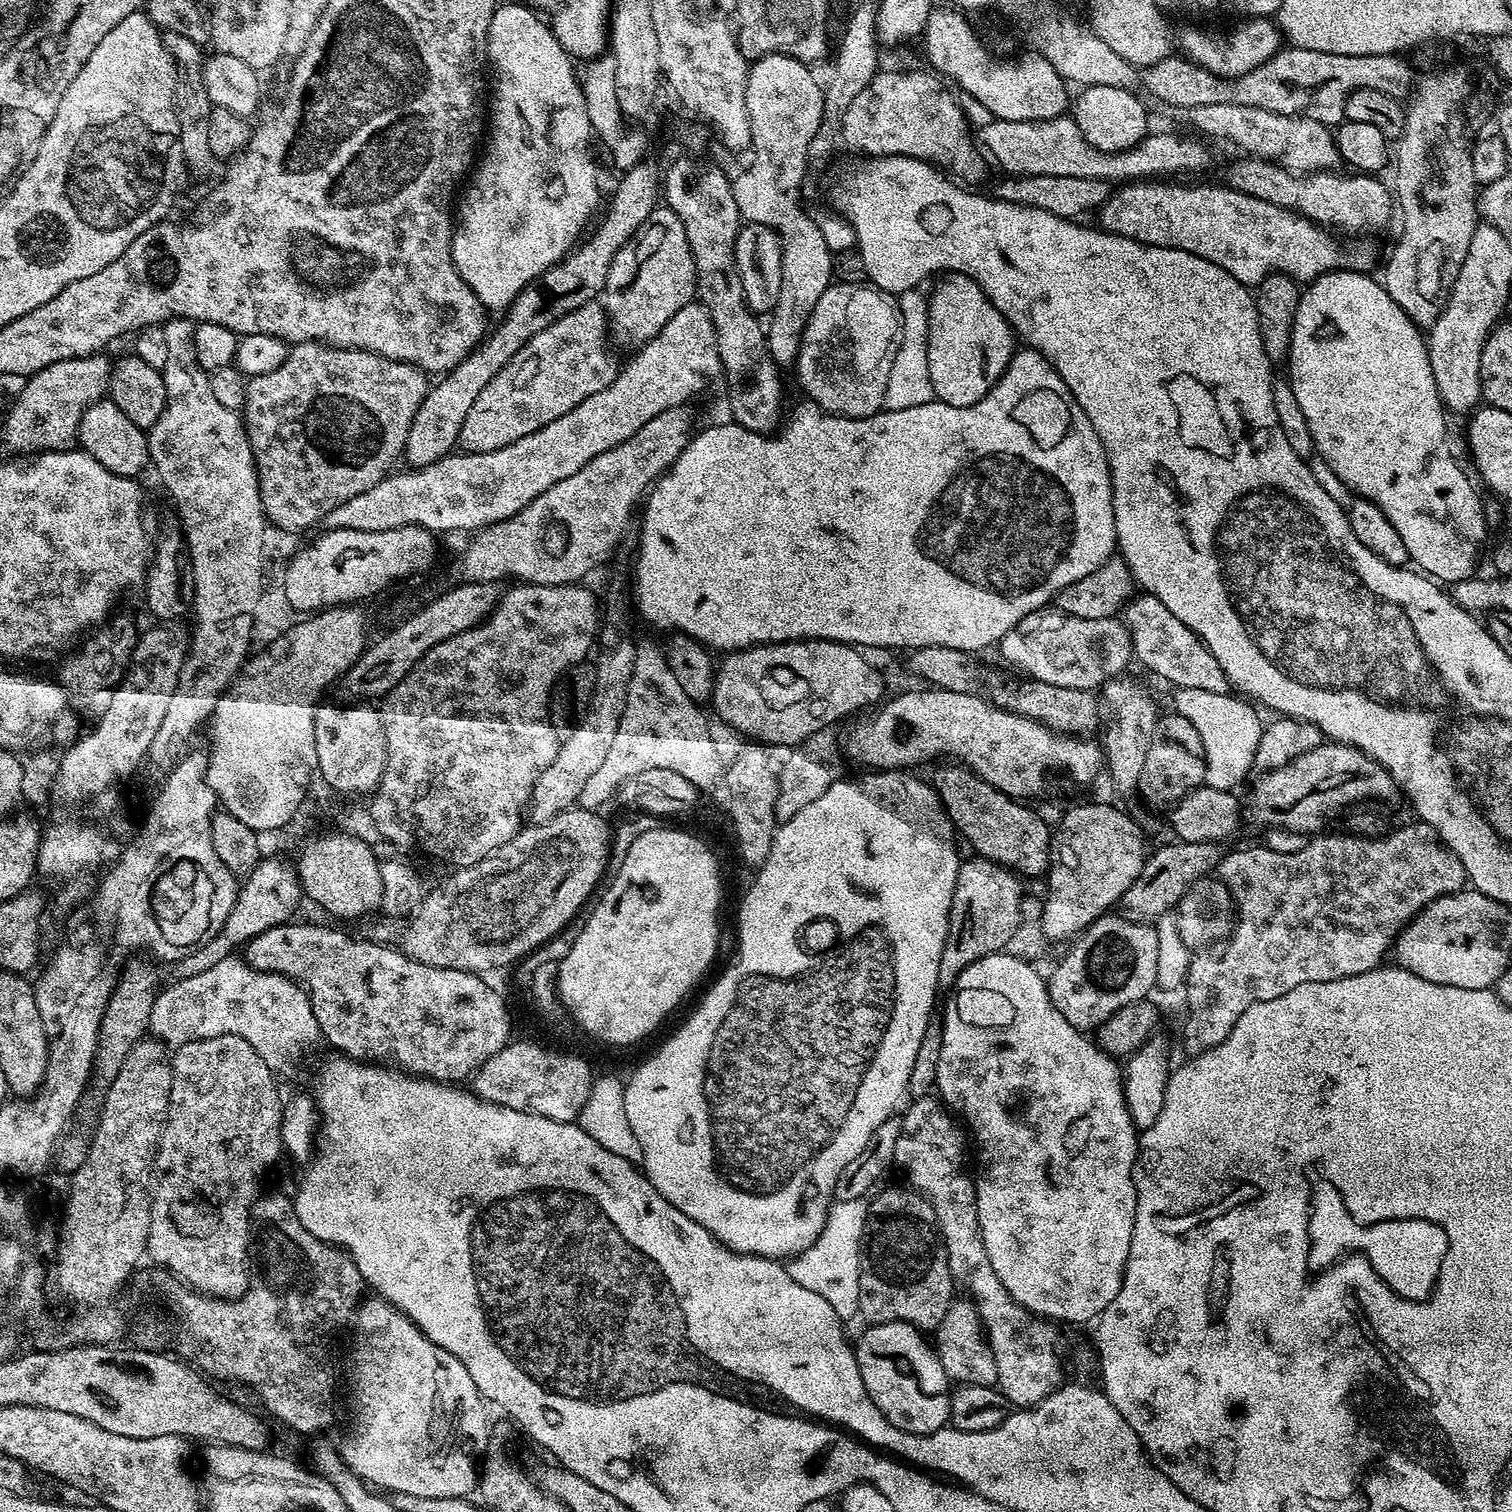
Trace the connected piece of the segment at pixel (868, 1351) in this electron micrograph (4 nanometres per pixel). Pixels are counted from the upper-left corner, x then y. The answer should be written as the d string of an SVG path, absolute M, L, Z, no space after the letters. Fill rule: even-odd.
M887 1320L884 1324L873 1324L865 1327L860 1341L855 1341L854 1351L858 1370L862 1374L862 1382L878 1410L891 1424L898 1426L898 1430L906 1430L915 1436L930 1434L945 1427L949 1423L951 1414L950 1381L942 1370L942 1362L936 1357L936 1349L926 1341L925 1333L913 1324L901 1320Z

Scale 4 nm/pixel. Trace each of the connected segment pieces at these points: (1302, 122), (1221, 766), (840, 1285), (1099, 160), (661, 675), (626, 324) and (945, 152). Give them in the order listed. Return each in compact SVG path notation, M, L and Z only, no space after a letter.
M1147 95L1144 100L1148 123L1154 128L1166 128L1174 121L1188 122L1204 132L1205 137L1212 136L1228 140L1242 148L1247 155L1257 159L1277 163L1281 168L1297 174L1311 174L1329 171L1340 162L1335 135L1329 125L1314 122L1307 116L1288 116L1274 114L1254 106L1239 106L1234 103L1210 103L1207 106L1173 107L1162 98Z
M1179 688L1173 695L1175 713L1192 722L1202 738L1207 763L1205 785L1212 789L1233 791L1253 769L1264 725L1256 712L1258 710L1249 701L1228 692L1217 694L1210 690Z
M864 1198L836 1200L828 1209L824 1228L816 1241L797 1252L786 1264L790 1278L794 1278L794 1282L798 1282L798 1286L805 1290L826 1298L826 1302L830 1302L834 1314L838 1314L842 1322L857 1319L860 1310L860 1246L864 1243L864 1223L868 1221L868 1205L869 1201Z
M1065 114L1053 120L1010 122L993 119L992 124L978 132L981 149L1008 174L1026 176L1069 176L1070 178L1094 178L1117 182L1134 182L1143 178L1158 178L1166 172L1196 172L1208 164L1208 148L1205 141L1179 136L1174 130L1160 130L1140 140L1127 152L1103 152L1098 146L1090 146L1078 130L1075 119Z
M641 641L636 647L634 673L631 674L626 709L618 724L617 735L613 737L613 743L605 755L605 761L596 773L593 773L593 777L586 782L585 789L579 795L577 800L579 807L592 811L603 809L602 806L606 802L613 801L614 795L626 780L653 768L673 769L674 772L681 773L684 778L690 780L699 790L705 790L705 788L708 790L716 786L724 770L724 760L722 762L718 748L710 734L708 720L703 710L704 708L690 698L681 683L677 681L677 677L667 665L663 649L652 642Z
M658 206L652 212L652 217L642 225L632 236L630 242L626 242L626 246L622 250L618 250L618 254L614 258L614 262L610 266L610 274L606 274L606 282L602 293L602 307L604 313L608 316L608 323L611 331L616 332L624 340L629 340L635 346L643 346L652 340L658 334L658 330L662 330L662 326L666 326L666 322L670 322L670 318L674 318L674 314L678 314L678 310L682 310L682 306L693 303L696 296L696 266L692 251L690 250L690 242L686 240L686 230L682 226L682 222L677 218L675 212L667 206Z
M878 71L845 112L844 125L841 126L843 143L857 148L858 151L864 152L860 154L865 154L870 158L873 156L913 156L916 160L927 160L937 169L947 170L953 177L961 176L961 178L956 177L961 181L980 180L984 176L985 157L974 139L974 132L968 129L968 120L964 117L959 102L956 101L957 93L939 75L928 72Z

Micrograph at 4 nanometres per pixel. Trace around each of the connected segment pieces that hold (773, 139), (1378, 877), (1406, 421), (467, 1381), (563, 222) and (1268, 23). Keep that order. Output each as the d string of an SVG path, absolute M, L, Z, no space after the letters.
M770 54L761 56L748 70L746 86L746 110L750 114L750 130L752 131L751 147L756 148L752 156L752 165L745 172L740 172L731 181L734 190L734 202L738 202L741 217L747 223L761 224L769 227L780 236L781 254L781 290L778 293L776 307L770 313L766 324L766 351L777 366L795 365L796 356L800 353L800 335L804 333L810 314L814 314L814 306L818 306L818 298L826 294L826 290L834 283L832 276L832 248L824 237L824 232L804 213L805 205L800 197L800 187L806 179L810 165L807 150L810 142L818 134L818 126L823 120L824 91L822 84L816 81L813 69L802 61L786 54Z
M1423 822L1408 824L1405 828L1400 828L1397 832L1392 832L1389 836L1377 835L1369 838L1367 835L1349 834L1350 836L1326 836L1312 838L1305 848L1296 848L1293 852L1275 852L1272 848L1244 848L1241 852L1230 851L1223 857L1219 867L1219 878L1234 893L1234 904L1240 908L1240 921L1235 921L1230 935L1223 941L1224 949L1221 952L1214 950L1204 950L1193 955L1189 962L1188 979L1186 991L1188 990L1188 1012L1189 1016L1184 1020L1184 1044L1189 1048L1189 1053L1195 1054L1205 1052L1207 1048L1218 1046L1234 1030L1234 1022L1242 1018L1242 1014L1254 1002L1262 1002L1270 998L1282 998L1294 986L1305 984L1306 982L1330 982L1343 976L1357 976L1363 972L1372 972L1385 963L1384 955L1393 951L1397 936L1403 932L1405 926L1412 923L1414 917L1419 916L1428 904L1434 903L1443 896L1449 896L1461 891L1465 887L1466 877L1464 867L1460 859L1444 845L1435 830Z
M1337 270L1318 277L1303 289L1297 317L1294 318L1292 348L1286 361L1286 369L1288 368L1289 372L1287 375L1292 382L1294 398L1298 398L1302 414L1306 414L1306 426L1310 426L1310 438L1315 455L1329 464L1330 470L1345 483L1351 493L1374 502L1382 510L1382 514L1390 518L1394 530L1398 530L1403 544L1406 545L1409 561L1421 573L1451 586L1457 584L1459 580L1468 579L1477 571L1476 559L1479 558L1480 547L1484 544L1484 527L1486 527L1484 500L1472 485L1473 477L1471 475L1468 477L1460 469L1459 462L1452 457L1452 452L1448 449L1448 424L1444 421L1446 409L1440 401L1440 391L1434 382L1434 370L1430 368L1425 333L1416 327L1415 322L1406 314L1406 310L1402 310L1402 306L1398 306L1398 302L1390 298L1383 283L1379 279L1371 280L1372 278L1366 272Z
M379 1298L365 1299L356 1309L354 1328L356 1324L356 1345L352 1348L352 1361L348 1364L348 1396L352 1399L352 1441L348 1449L343 1449L342 1455L353 1474L367 1482L373 1489L385 1493L401 1492L402 1494L418 1494L418 1498L462 1498L471 1497L478 1488L478 1465L487 1453L490 1443L488 1437L488 1412L486 1401L481 1396L478 1386L474 1386L474 1378L470 1378L470 1370L454 1358L442 1346L430 1342L428 1336L418 1330L418 1326L404 1312L400 1312L393 1304Z
M501 3L494 10L494 14L492 15L492 21L490 22L490 30L488 31L488 64L490 65L490 72L492 68L492 72L496 75L496 85L491 85L490 88L490 115L486 120L486 143L482 148L482 155L479 157L478 163L475 165L474 171L471 173L470 179L467 181L468 184L468 193L464 196L464 201L459 201L458 204L458 219L454 224L454 231L452 234L452 261L454 262L454 266L458 270L458 274L463 280L468 283L470 286L470 290L485 306L485 309L492 310L492 308L500 308L499 310L507 309L508 305L512 303L512 300L516 295L519 294L521 290L523 290L531 280L538 279L539 276L543 272L547 270L547 268L553 268L556 264L560 263L561 260L564 259L565 256L568 255L569 252L573 251L574 245L581 239L580 231L583 230L584 227L588 224L588 219L591 218L592 215L596 212L596 203L600 200L600 180L596 177L596 160L592 157L592 140L594 144L594 133L592 130L592 123L590 122L590 114L586 110L586 96L584 94L584 89L580 86L580 81L578 79L577 69L572 69L572 64L574 64L573 57L569 56L568 51L560 45L558 42L558 38L554 33L552 33L551 27L547 23L544 24L539 20L541 17L537 15L535 11L527 3L524 4L504 4Z
M1248 18L1240 22L1233 32L1207 32L1204 28L1184 28L1180 32L1180 48L1179 51L1187 59L1210 70L1215 76L1245 76L1281 50L1282 33L1271 19Z

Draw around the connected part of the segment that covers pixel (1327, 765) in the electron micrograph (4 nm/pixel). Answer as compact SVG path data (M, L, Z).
M1336 741L1322 742L1286 766L1263 773L1257 779L1248 796L1248 804L1246 800L1247 817L1249 814L1258 826L1283 826L1305 836L1323 831L1322 828L1350 804L1368 798L1390 800L1398 794L1396 780L1380 763L1351 744Z

